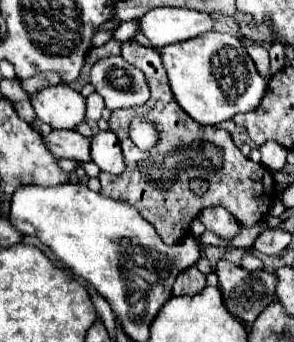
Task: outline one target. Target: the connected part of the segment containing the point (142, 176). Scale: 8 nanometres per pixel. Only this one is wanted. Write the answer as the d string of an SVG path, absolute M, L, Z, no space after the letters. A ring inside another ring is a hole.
M126 41L122 43L122 57L144 71L152 97L142 107L136 107L134 113L112 113L108 123L120 139L126 157L126 171L116 177L110 173L100 173L100 193L134 205L138 213L154 225L156 233L168 245L178 243L178 239L188 233L190 223L200 215L200 209L214 205L230 211L244 227L252 227L264 221L276 199L276 181L272 175L260 163L244 157L228 131L218 127L202 127L178 107L172 97L160 53L156 49L144 49L140 43ZM132 117L148 117L158 125L160 141L150 151L140 151L132 143L128 135ZM192 177L208 181L210 187L204 195L194 195L188 189Z

